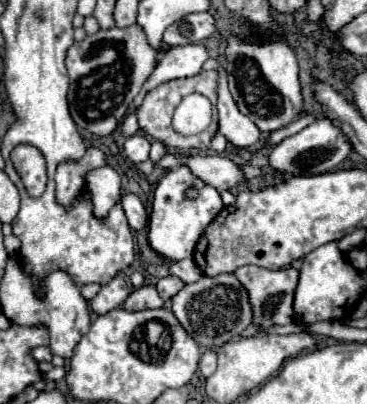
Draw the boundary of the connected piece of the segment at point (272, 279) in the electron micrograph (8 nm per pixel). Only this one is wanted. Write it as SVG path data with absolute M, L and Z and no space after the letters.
M245 265L235 271L235 277L241 281L241 285L249 293L249 303L253 307L253 323L259 325L261 329L271 329L275 325L287 325L295 319L293 311L293 293L297 287L297 277L299 271L293 267L285 267L279 271L255 267L255 265Z

